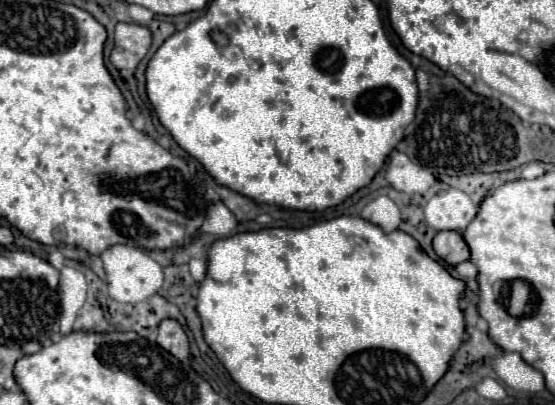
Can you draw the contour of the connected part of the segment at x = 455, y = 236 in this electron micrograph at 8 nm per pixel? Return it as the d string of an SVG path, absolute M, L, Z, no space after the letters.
M456 230L438 232L432 244L434 244L434 252L452 266L470 258L470 248L466 246L466 240L462 238L462 234Z

